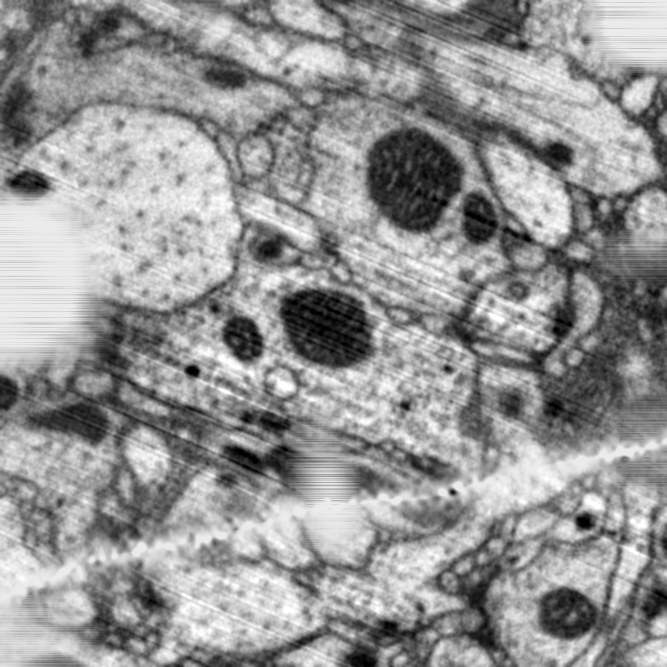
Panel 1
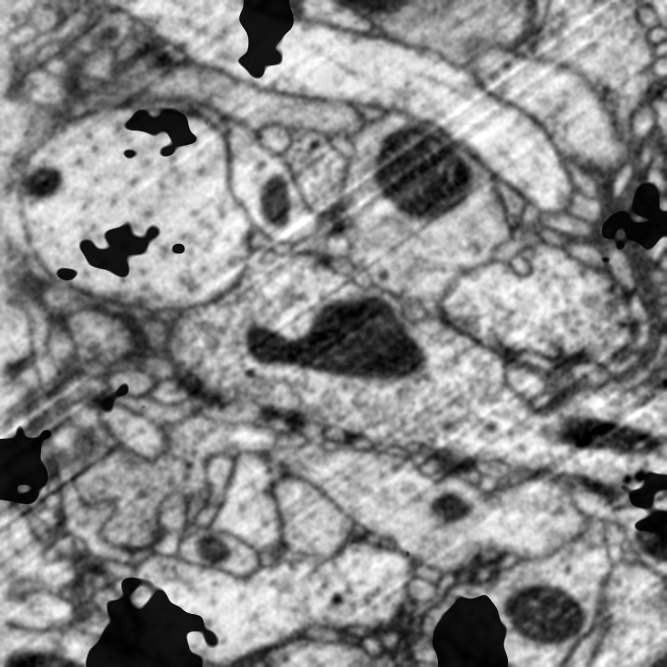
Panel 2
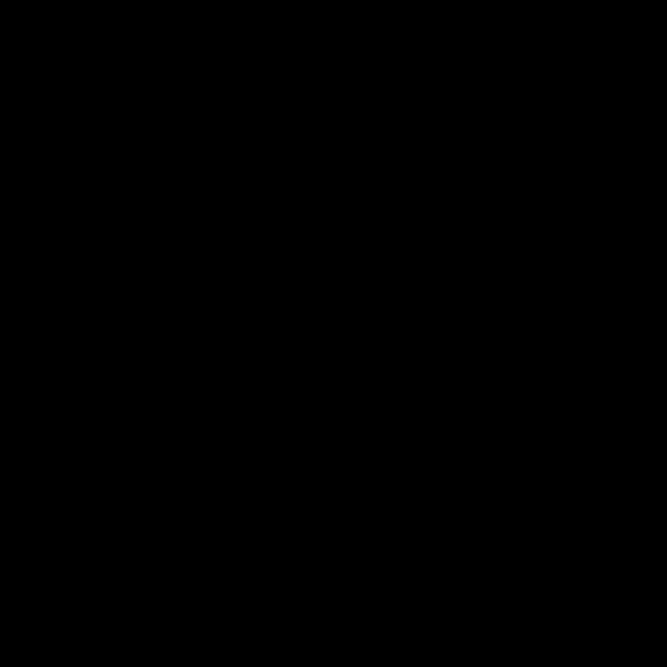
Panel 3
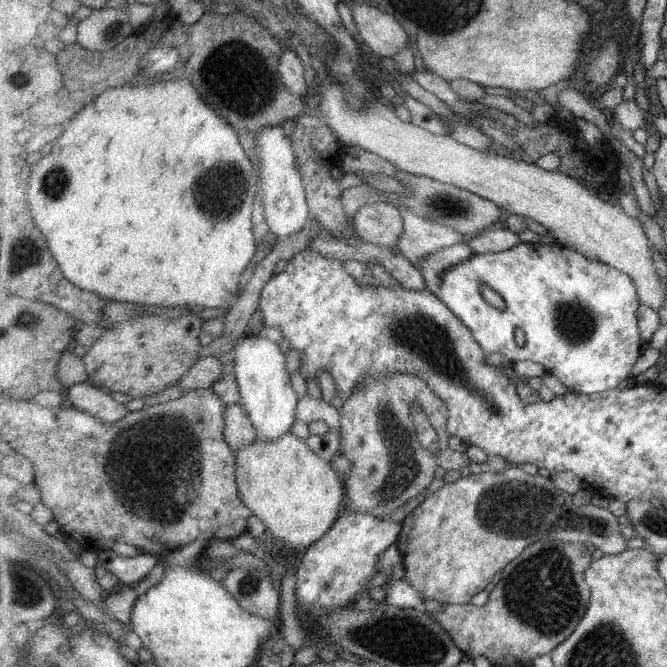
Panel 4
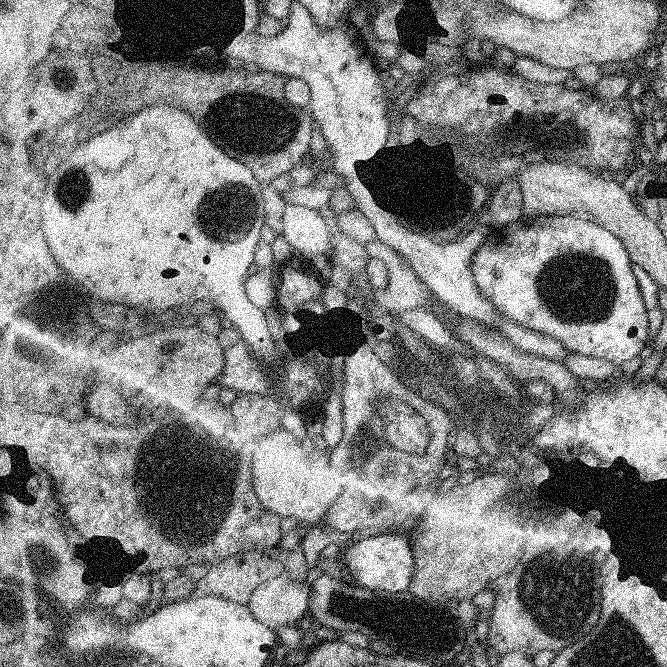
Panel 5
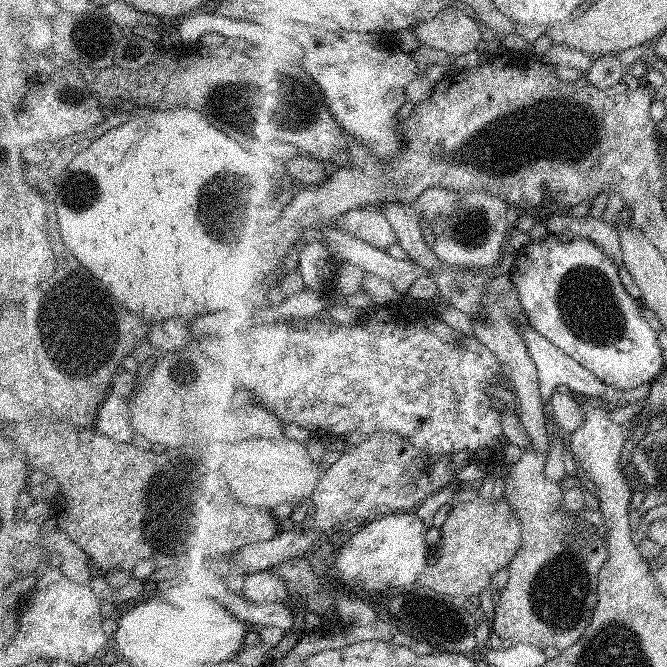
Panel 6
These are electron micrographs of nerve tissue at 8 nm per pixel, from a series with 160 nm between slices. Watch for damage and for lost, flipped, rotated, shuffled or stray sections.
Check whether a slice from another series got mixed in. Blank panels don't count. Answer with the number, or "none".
none

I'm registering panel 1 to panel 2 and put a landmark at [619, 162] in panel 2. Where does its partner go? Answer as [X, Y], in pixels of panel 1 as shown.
[608, 165]

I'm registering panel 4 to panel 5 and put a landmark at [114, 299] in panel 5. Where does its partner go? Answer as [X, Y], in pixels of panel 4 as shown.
[114, 294]

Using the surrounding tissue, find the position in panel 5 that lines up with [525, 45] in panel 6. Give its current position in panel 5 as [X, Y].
[510, 49]

